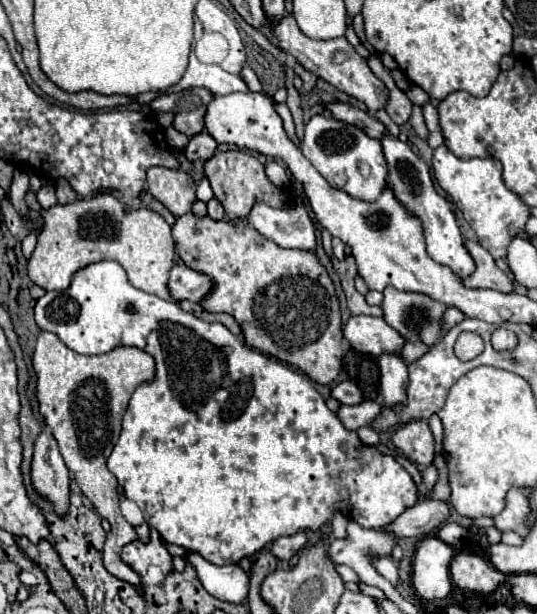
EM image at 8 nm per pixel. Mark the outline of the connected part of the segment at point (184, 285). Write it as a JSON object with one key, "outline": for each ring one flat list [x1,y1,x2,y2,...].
{"outline":[[174,265,168,275,168,291,172,299,188,299,192,303,202,301,212,289,210,277,196,273,184,265]]}

